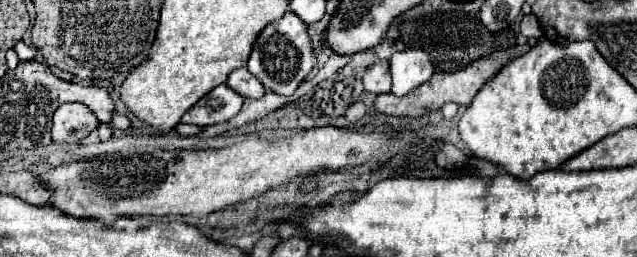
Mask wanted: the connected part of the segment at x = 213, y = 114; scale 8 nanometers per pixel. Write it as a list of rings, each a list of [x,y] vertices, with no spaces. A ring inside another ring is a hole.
[[[220,84],[218,88],[210,90],[206,96],[202,96],[182,116],[182,124],[212,126],[218,122],[226,122],[240,112],[242,102],[244,102],[244,98],[238,92],[234,92],[228,84]]]

